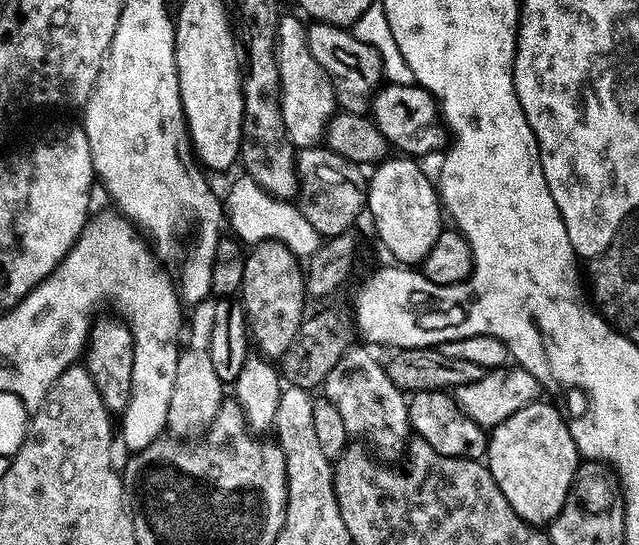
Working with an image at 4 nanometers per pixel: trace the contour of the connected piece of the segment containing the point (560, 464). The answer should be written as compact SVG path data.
M541 399L514 411L510 419L498 423L490 430L486 464L494 483L498 483L498 491L506 495L506 503L514 507L519 517L528 525L547 527L552 524L558 511L562 511L562 503L566 503L566 495L574 483L582 458L580 452L574 447L574 439L570 439L568 425L559 408Z

